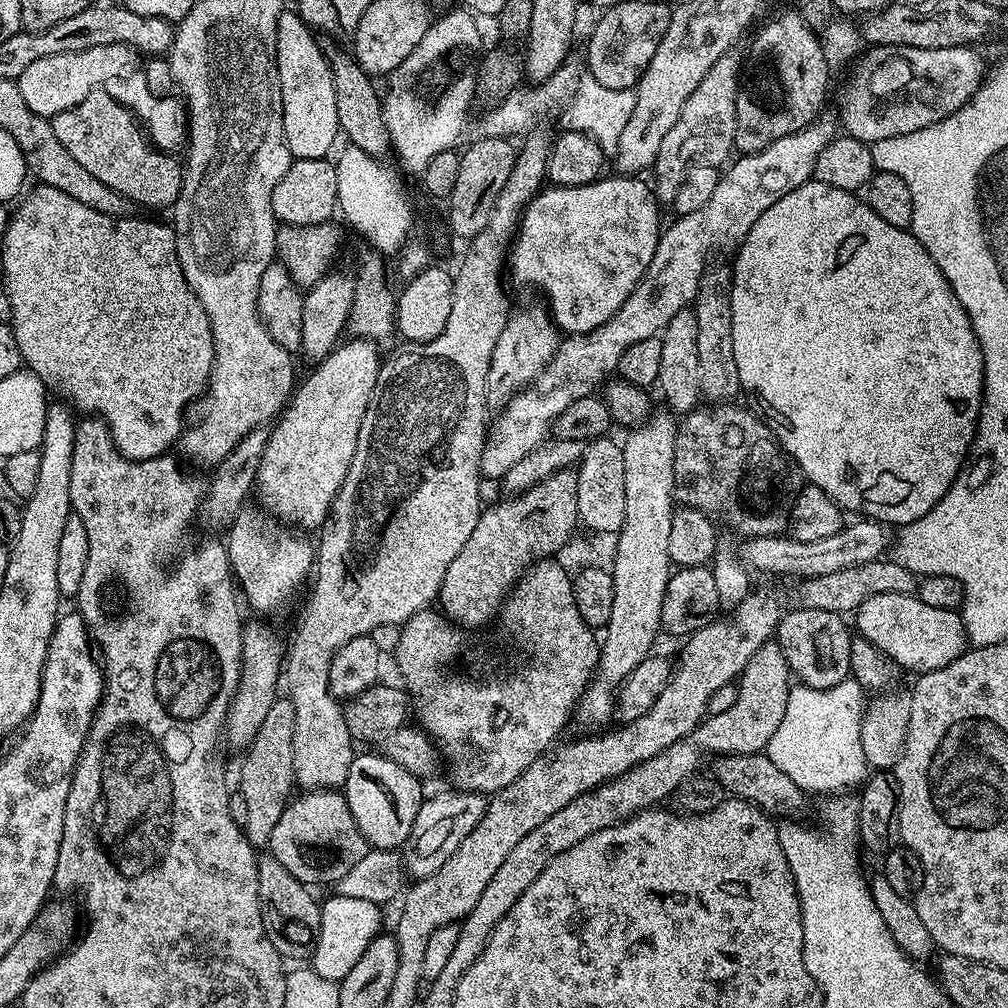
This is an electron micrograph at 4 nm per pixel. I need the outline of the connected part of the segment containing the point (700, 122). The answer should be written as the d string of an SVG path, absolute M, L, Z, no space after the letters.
M736 54L723 56L718 58L718 62L714 62L714 66L710 66L706 78L698 82L694 94L686 98L686 106L682 106L678 122L674 122L674 127L667 132L666 138L662 138L662 147L658 149L658 158L654 165L654 191L661 205L671 205L675 201L684 177L695 164L720 166L733 155L736 91L740 89L741 76L741 57L739 60Z

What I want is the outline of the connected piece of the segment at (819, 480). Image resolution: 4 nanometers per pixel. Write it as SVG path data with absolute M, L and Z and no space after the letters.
M815 178L798 186L798 190L790 190L790 194L786 194L786 198L778 198L778 202L774 202L774 206L770 206L770 210L766 210L766 214L762 214L762 218L758 218L758 222L754 222L754 226L750 226L746 238L741 240L738 245L738 251L740 253L736 256L736 264L731 265L730 310L734 326L734 366L738 366L740 392L743 395L748 395L757 404L755 407L758 409L759 415L766 421L768 429L776 435L777 442L790 457L791 463L798 469L799 475L801 472L807 483L818 486L818 490L827 494L845 513L860 512L856 514L885 526L893 526L892 524L903 526L922 518L922 514L929 512L944 497L946 490L950 490L954 478L964 467L964 462L968 458L968 450L972 446L972 439L976 436L976 423L980 417L980 407L984 397L984 359L980 354L980 343L974 334L968 315L962 310L962 306L954 294L954 290L950 290L942 270L938 270L938 262L934 262L934 258L930 258L926 246L922 246L922 242L918 242L918 238L912 235L909 229L890 226L890 222L878 218L878 214L874 214L874 210L870 210L870 206L864 203L857 193L838 190L838 186L826 186L826 182Z

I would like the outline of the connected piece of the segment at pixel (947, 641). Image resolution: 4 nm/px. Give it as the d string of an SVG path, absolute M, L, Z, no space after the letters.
M874 594L874 598L866 598L862 606L854 613L855 631L868 640L875 648L882 650L899 664L901 669L912 671L912 674L933 672L942 666L950 666L954 658L958 658L969 647L968 635L964 629L964 619L956 610L937 610L934 606L926 606L916 594Z

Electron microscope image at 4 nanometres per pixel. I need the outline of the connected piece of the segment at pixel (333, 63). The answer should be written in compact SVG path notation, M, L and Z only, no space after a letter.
M328 42L323 45L324 57L327 58L328 65L331 68L331 74L334 78L335 98L337 99L338 120L340 124L341 133L349 139L348 142L355 148L368 153L371 156L382 158L388 151L391 151L391 140L389 132L386 130L383 103L379 94L376 92L373 84L373 79L364 72L355 57L348 51L344 52L342 49L332 45L335 43Z

